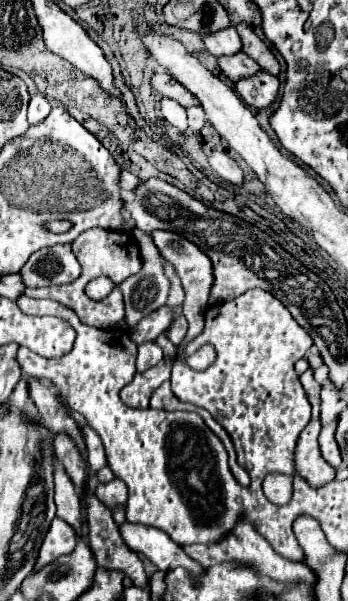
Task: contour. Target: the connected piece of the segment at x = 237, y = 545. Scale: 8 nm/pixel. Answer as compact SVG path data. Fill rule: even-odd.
M240 519L236 523L236 527L220 541L220 543L206 543L206 545L186 545L184 551L194 559L198 561L204 569L220 563L220 561L244 561L244 563L254 563L258 567L260 573L276 579L276 581L308 581L310 585L316 585L316 577L314 573L304 565L304 563L298 563L298 561L290 561L290 559L284 559L282 555L278 555L270 543L254 529L252 523L248 523L246 519Z

